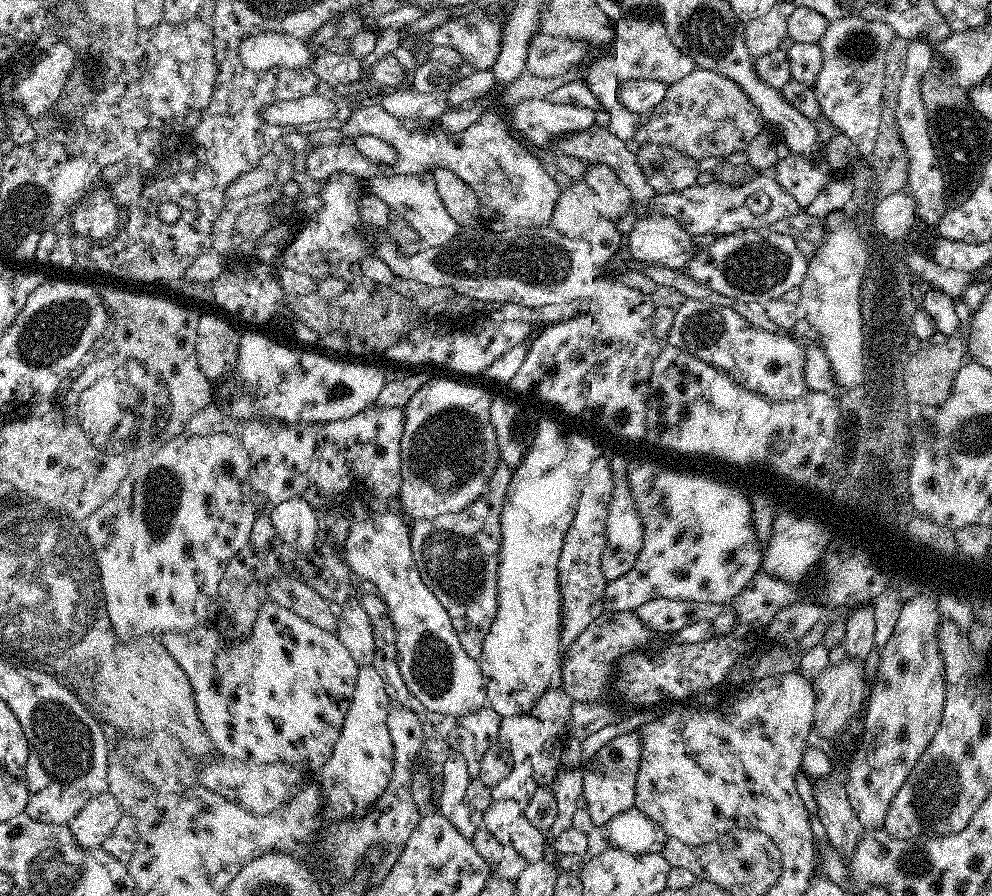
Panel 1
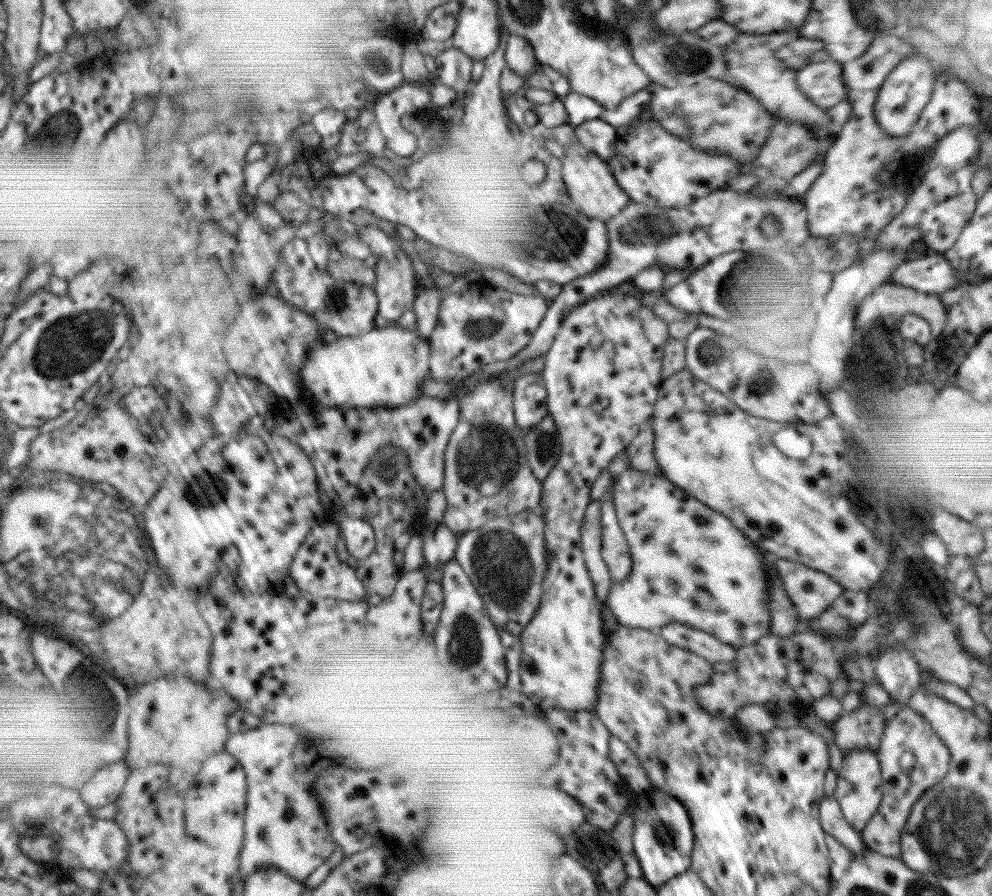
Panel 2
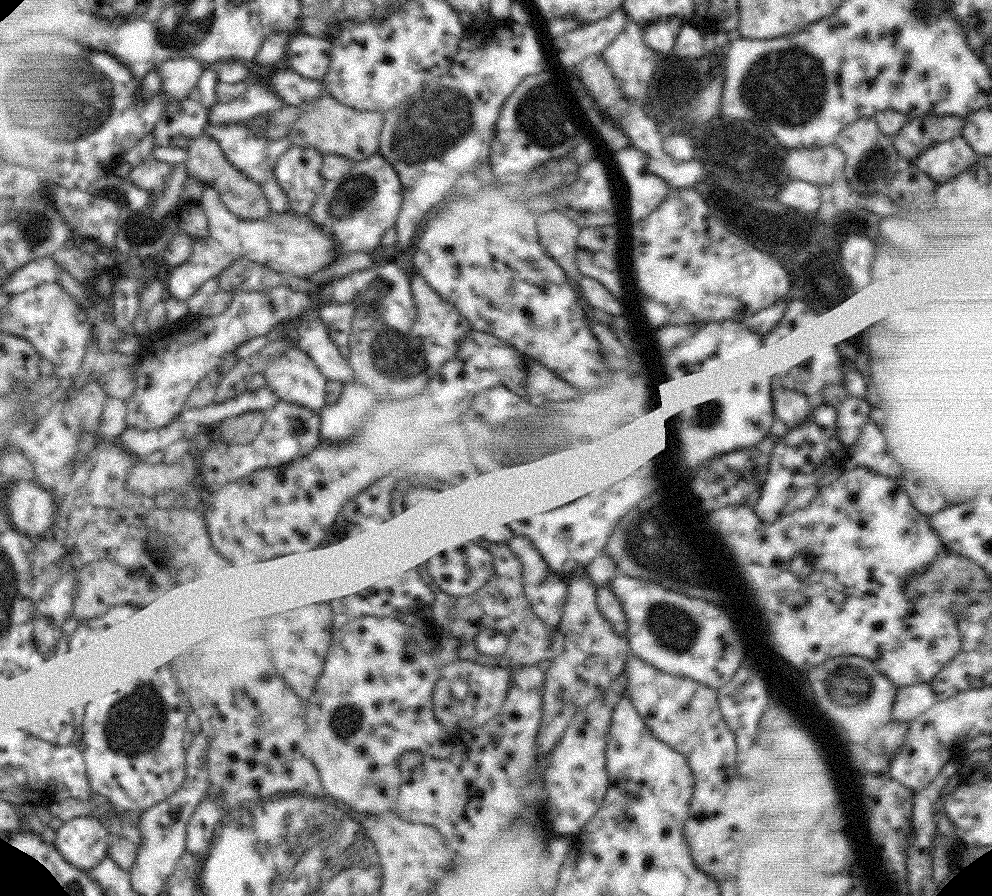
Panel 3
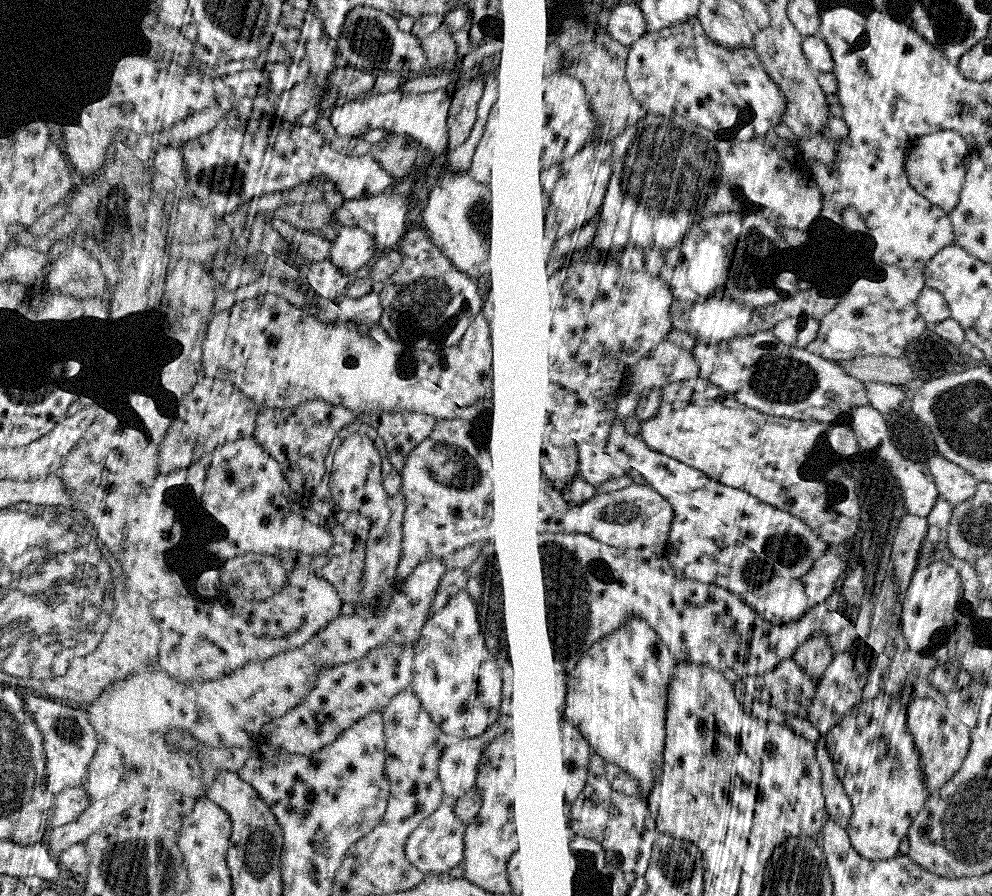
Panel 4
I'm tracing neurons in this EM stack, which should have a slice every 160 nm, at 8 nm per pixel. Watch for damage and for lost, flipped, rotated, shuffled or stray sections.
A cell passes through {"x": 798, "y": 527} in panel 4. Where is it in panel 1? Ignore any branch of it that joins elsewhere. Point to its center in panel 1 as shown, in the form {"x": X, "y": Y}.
{"x": 698, "y": 548}

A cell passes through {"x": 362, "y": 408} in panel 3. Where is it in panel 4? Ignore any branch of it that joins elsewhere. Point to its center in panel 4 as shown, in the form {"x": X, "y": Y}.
{"x": 370, "y": 309}

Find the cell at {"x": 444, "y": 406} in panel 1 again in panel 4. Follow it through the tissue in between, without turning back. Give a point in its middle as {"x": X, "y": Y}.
{"x": 457, "y": 495}

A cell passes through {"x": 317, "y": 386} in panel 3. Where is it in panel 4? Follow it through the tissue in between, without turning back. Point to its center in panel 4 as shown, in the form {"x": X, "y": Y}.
{"x": 354, "y": 248}

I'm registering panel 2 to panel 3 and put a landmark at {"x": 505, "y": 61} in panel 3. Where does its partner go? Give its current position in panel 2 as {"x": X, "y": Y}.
{"x": 764, "y": 220}

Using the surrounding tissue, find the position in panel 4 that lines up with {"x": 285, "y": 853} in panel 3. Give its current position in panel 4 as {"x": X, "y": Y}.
{"x": 36, "y": 564}

